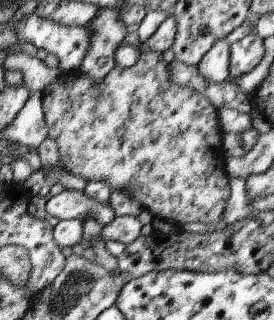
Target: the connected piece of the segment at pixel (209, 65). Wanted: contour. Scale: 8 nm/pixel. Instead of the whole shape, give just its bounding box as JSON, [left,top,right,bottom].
[196,39,230,83]

